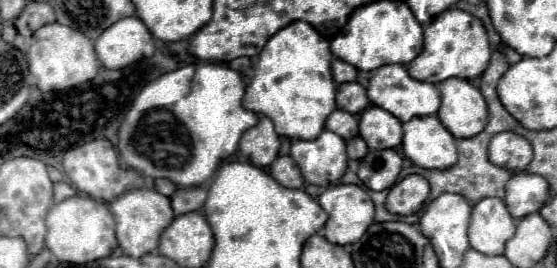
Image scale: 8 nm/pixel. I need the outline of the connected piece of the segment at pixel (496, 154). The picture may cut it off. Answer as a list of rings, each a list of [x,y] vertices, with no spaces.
[[[498,133],[490,141],[488,159],[512,173],[520,173],[528,167],[528,161],[532,161],[532,147],[524,137],[516,133]]]

